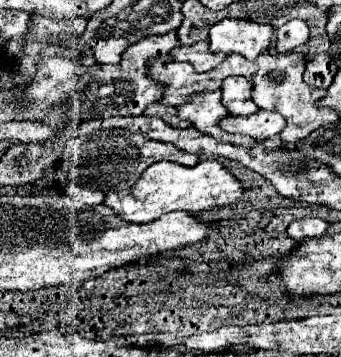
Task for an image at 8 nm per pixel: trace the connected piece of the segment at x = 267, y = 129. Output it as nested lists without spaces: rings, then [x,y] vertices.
[[[259,109],[253,115],[247,117],[235,117],[235,115],[227,115],[221,123],[221,129],[229,131],[229,133],[243,133],[255,139],[269,139],[277,133],[283,131],[285,127],[285,119],[283,115],[275,113],[275,111],[263,111]]]

